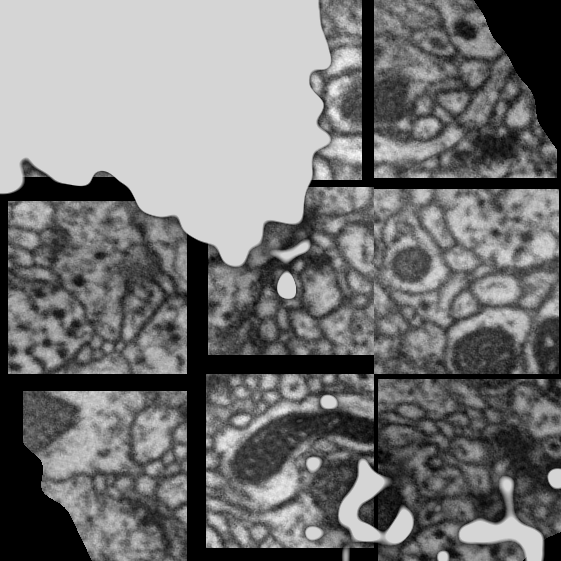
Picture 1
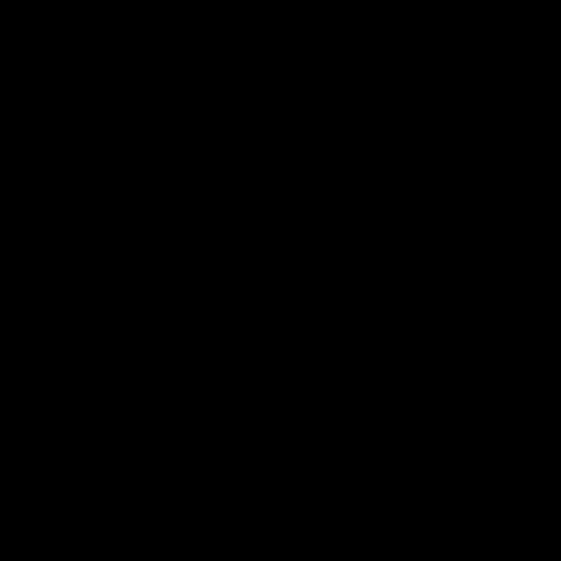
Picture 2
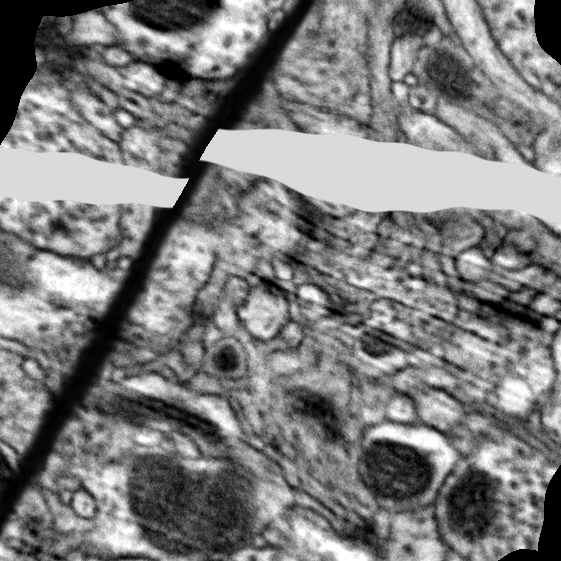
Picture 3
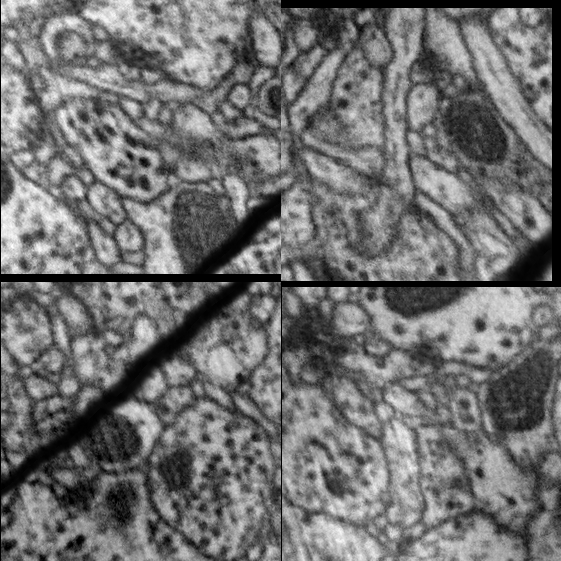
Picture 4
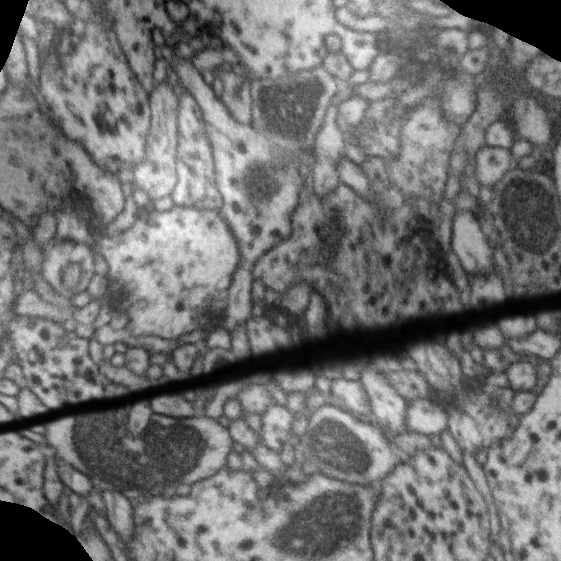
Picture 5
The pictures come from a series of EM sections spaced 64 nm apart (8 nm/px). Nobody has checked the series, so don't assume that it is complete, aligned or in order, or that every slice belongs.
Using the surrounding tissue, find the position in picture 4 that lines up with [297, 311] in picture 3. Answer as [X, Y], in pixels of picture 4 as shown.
[58, 330]

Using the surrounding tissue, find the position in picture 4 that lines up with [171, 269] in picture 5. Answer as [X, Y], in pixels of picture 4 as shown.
[173, 14]

